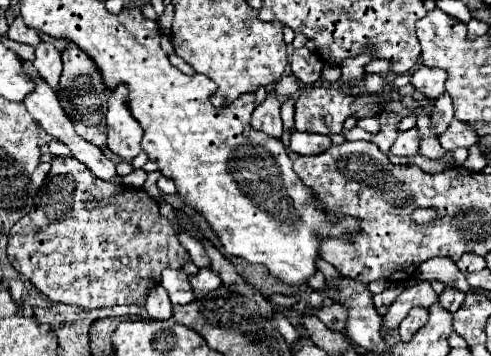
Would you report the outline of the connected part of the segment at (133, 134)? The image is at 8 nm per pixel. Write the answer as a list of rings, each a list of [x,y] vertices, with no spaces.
[[[127,84],[115,86],[109,90],[109,110],[107,110],[107,146],[111,148],[113,154],[121,156],[123,160],[133,160],[139,152],[141,152],[141,136],[143,136],[143,128],[135,122],[135,118],[131,116],[131,110],[127,106]]]

